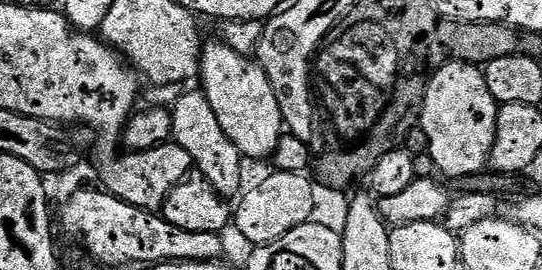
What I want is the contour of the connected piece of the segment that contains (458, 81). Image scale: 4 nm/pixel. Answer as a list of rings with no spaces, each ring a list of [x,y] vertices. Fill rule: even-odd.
[[[449,61],[436,68],[429,78],[418,120],[419,130],[424,130],[428,138],[428,155],[433,165],[452,179],[464,179],[485,170],[496,132],[497,110],[496,99],[486,89],[484,72],[479,66]]]

